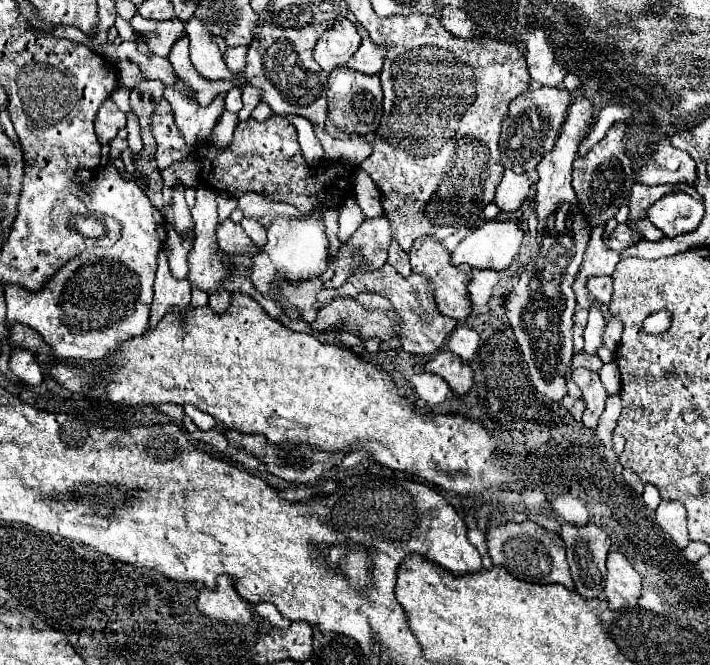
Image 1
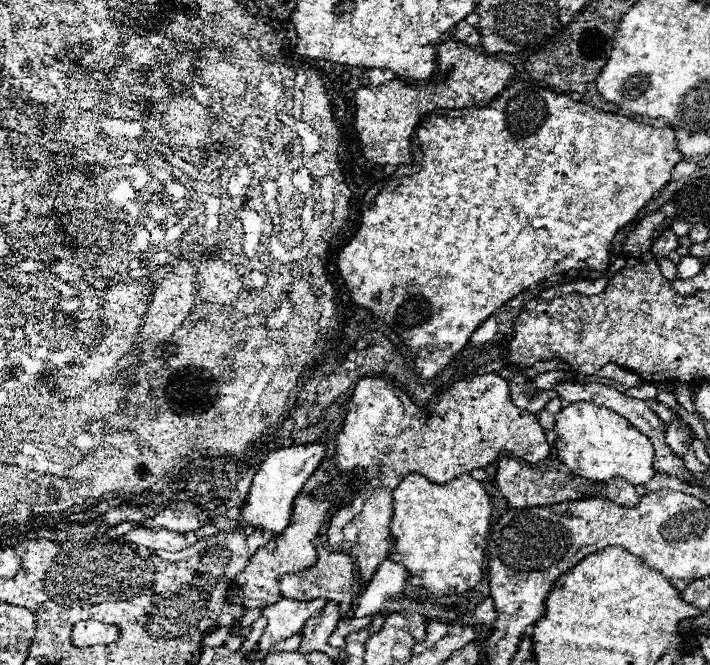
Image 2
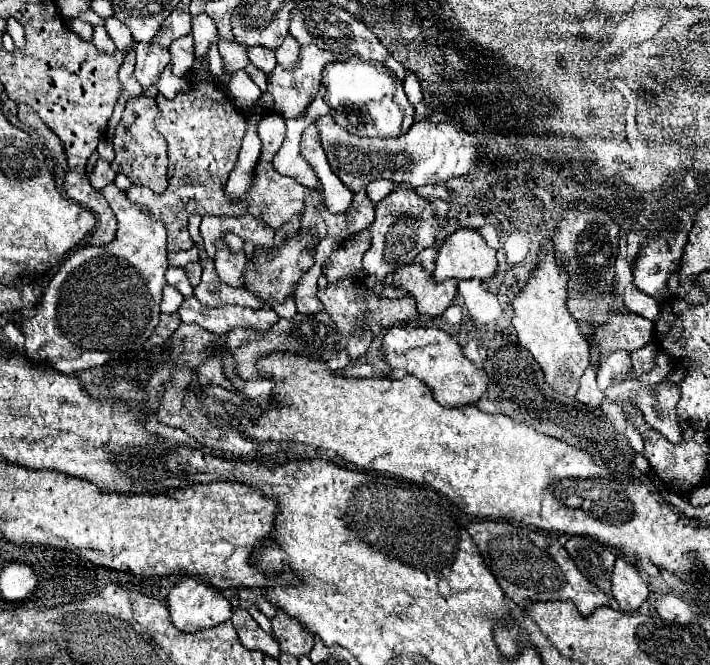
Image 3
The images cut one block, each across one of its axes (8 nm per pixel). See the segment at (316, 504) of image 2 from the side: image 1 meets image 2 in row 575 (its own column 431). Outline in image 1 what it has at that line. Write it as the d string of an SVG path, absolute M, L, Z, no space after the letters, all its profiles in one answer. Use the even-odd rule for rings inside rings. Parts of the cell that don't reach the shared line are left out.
M422 236L412 244L412 248L408 250L408 258L410 258L412 272L428 276L430 284L434 286L434 302L436 302L436 308L442 316L462 320L470 314L470 304L466 300L466 286L468 286L470 276L472 276L470 266L452 266L450 254L446 252L446 248L440 242L430 240L428 236Z

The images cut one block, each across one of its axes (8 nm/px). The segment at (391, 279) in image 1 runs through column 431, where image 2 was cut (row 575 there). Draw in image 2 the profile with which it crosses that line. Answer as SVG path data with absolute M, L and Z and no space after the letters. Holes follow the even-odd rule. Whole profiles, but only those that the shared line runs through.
M318 546L318 560L314 568L308 568L304 572L292 574L292 576L282 576L280 578L280 592L282 598L292 598L292 600L314 600L314 598L326 598L326 600L336 600L340 606L350 606L352 604L352 590L354 590L354 562L350 556L342 552L334 552L328 548Z

